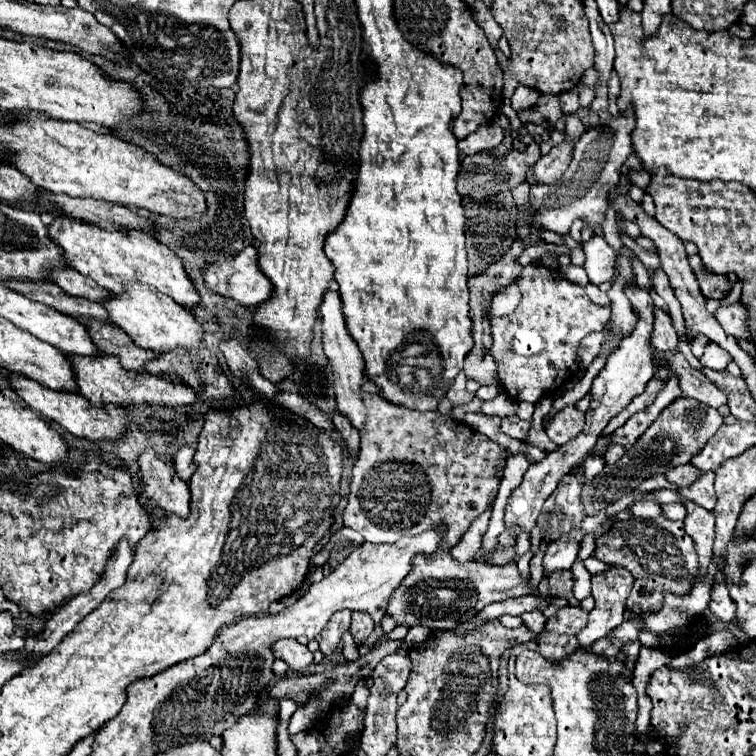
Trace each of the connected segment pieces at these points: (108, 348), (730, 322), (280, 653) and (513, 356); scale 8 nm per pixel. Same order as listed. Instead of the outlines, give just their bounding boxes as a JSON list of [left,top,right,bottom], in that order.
[[77,318,155,372],[715,304,749,340],[273,638,313,672],[491,266,611,404]]

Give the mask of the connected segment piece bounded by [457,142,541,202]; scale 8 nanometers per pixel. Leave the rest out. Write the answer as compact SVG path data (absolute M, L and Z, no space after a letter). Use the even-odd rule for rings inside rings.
M531 142L525 152L523 150L511 150L505 158L493 158L487 154L475 154L475 156L465 156L461 160L461 170L457 176L457 190L461 196L469 196L471 200L487 200L487 196L499 194L503 190L511 190L513 186L517 186L521 180L525 180L525 170L531 168L537 160L539 160L541 152L539 152L539 144Z

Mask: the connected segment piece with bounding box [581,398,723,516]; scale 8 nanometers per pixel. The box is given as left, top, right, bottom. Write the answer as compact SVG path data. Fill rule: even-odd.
M677 398L677 402L671 402L669 408L665 408L657 416L657 420L649 426L649 430L645 430L639 442L633 444L615 466L605 466L589 484L583 484L581 502L585 514L595 516L627 492L631 492L645 478L653 474L665 474L679 464L687 464L721 424L723 418L715 408L705 406L703 402L697 402L693 398Z

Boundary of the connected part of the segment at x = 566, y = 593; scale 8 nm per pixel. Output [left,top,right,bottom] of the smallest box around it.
[547,570,579,606]

